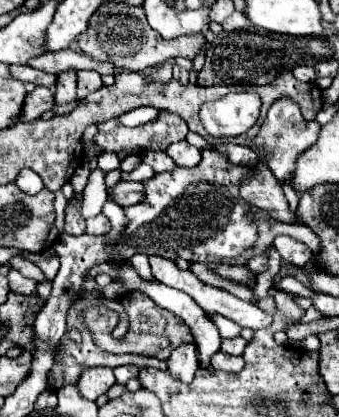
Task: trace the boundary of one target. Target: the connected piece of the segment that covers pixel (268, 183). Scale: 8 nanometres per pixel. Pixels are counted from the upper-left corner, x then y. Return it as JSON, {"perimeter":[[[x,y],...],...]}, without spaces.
{"perimeter":[[[259,163],[253,169],[253,175],[249,175],[245,183],[241,183],[241,197],[281,223],[297,223],[295,213],[287,205],[281,183],[265,163]]]}

